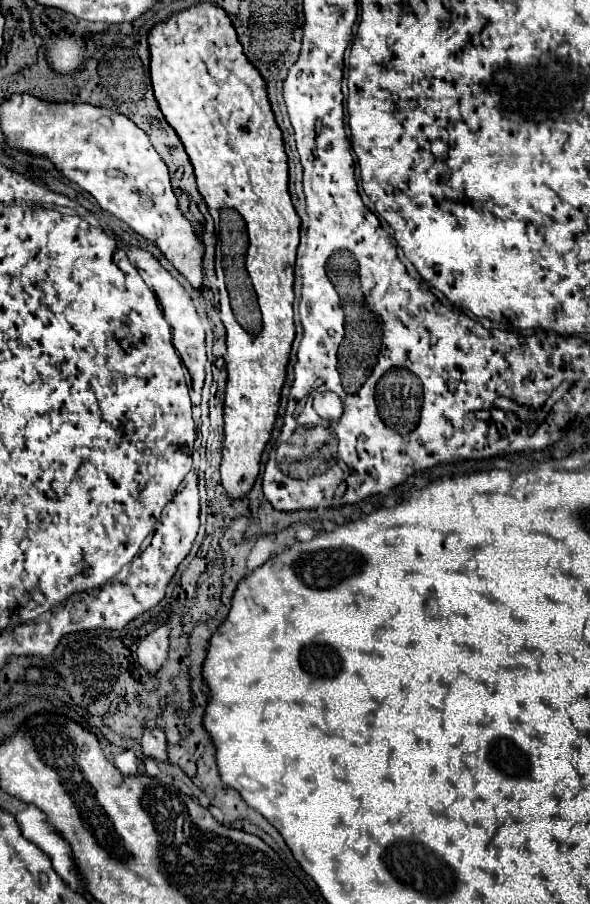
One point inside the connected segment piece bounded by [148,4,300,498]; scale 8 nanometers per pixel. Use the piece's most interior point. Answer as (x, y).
(216, 101)

